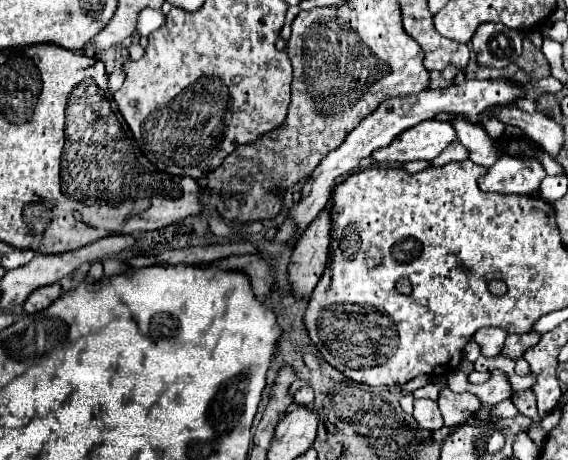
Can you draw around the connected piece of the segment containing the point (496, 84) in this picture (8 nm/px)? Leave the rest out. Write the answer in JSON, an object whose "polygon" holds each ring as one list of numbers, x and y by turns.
{"polygon":[[487,79,487,81,465,81,461,85,449,85,447,89,425,89,421,91,421,95,409,95,409,97,393,97,389,101,383,101,375,113,371,113,369,117,365,117,365,121,361,121,357,125,357,129,353,129,353,133,349,133,349,137,341,143,339,149,335,149,333,153,329,153,321,165,317,165,317,169,313,171,313,175,309,177,309,181,303,185,301,191,301,201,299,205,293,205,289,209,289,219,293,219,295,225,295,237,289,241,289,245,295,245,299,241,299,237,303,235,303,231,317,219,317,215,327,207,329,203,329,193,335,181,339,181,339,177,349,175,351,171,355,171,359,167,359,161,363,157,369,157,375,149,381,149,385,145,389,145,399,133,403,133,409,127,415,127,421,121,433,119,439,113,457,113,463,115,465,119,469,119,471,123,477,123,479,115,493,105,505,105,515,101,517,97,521,97,521,89,517,87,515,81,509,79]]}

